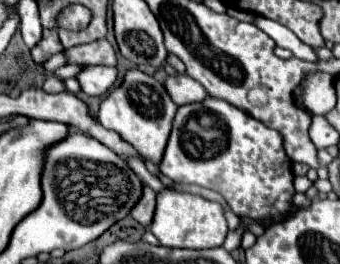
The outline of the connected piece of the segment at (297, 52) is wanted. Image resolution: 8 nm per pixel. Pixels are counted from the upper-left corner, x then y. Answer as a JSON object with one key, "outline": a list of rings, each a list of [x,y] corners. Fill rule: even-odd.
{"outline":[[[265,17],[257,19],[255,25],[257,25],[261,31],[265,31],[267,35],[271,35],[271,39],[277,41],[279,47],[289,49],[297,59],[303,59],[303,61],[315,61],[315,59],[317,59],[315,53],[313,53],[313,49],[307,49],[307,45],[303,45],[287,27],[279,25],[279,23],[271,21],[271,19],[265,19]]]}

